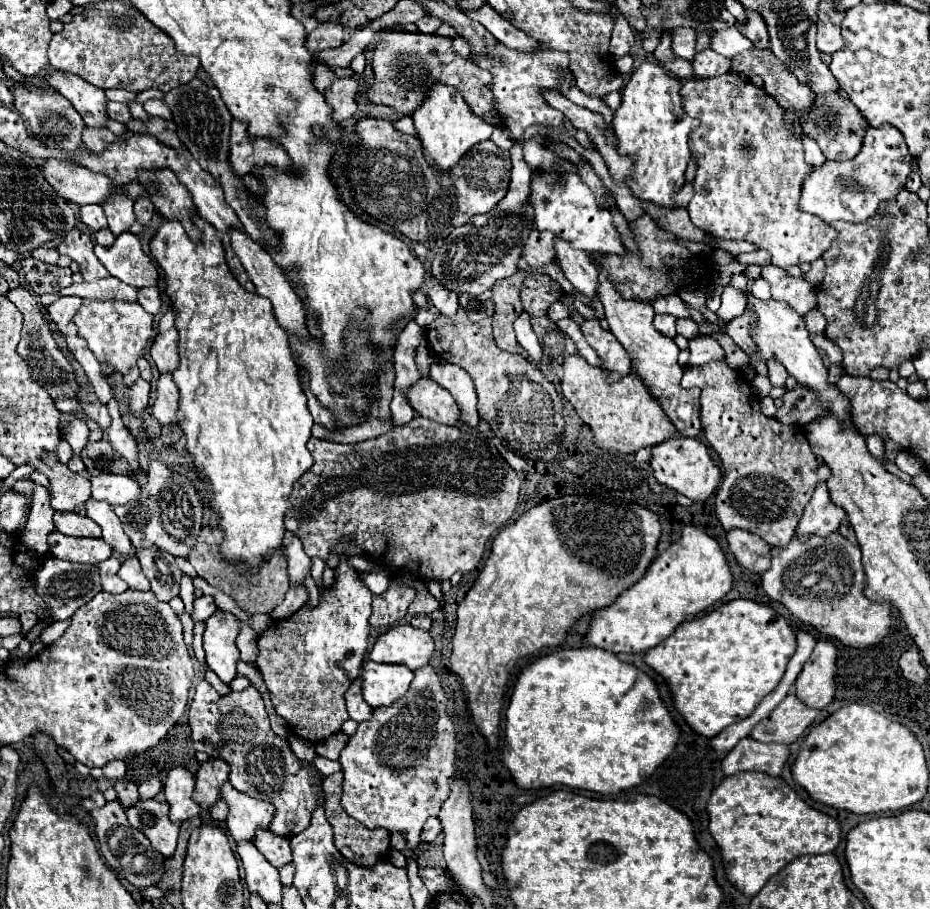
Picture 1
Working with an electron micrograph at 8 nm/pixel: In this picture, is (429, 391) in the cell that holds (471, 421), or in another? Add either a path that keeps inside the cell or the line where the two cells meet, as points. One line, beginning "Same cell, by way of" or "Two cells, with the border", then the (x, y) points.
Two cells, with the border (429, 377), (439, 386), (448, 390), (455, 399), (460, 410), (459, 420), (461, 426)

